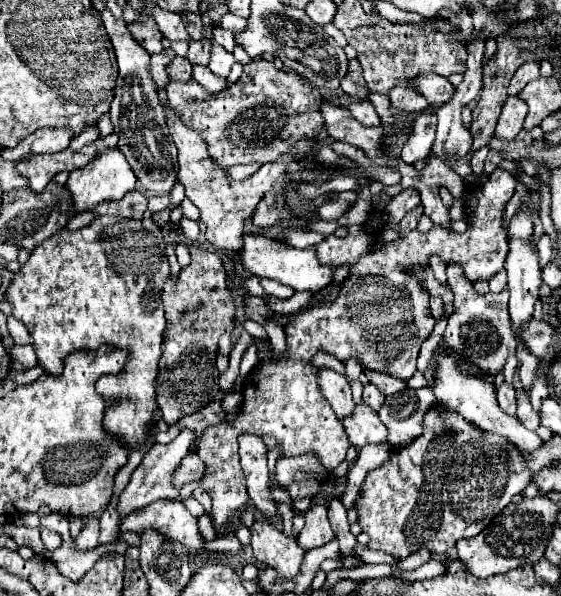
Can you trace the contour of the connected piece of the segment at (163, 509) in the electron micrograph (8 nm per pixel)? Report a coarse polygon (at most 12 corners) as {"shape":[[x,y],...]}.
{"shape":[[156,500],[118,524],[158,534],[202,550],[196,518],[184,504]]}

